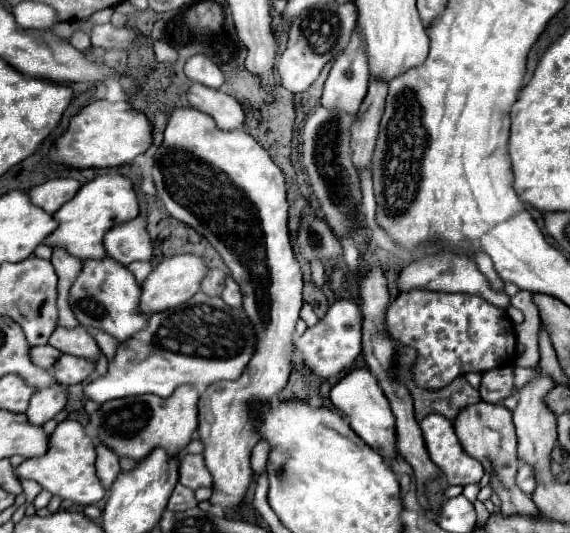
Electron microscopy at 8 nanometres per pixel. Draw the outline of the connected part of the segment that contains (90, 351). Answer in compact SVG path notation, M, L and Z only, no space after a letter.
M58 326L52 332L48 344L60 352L72 354L72 356L82 356L82 358L90 358L90 360L98 360L98 356L100 356L100 348L96 346L94 338L86 332L84 326L78 326L72 330Z

